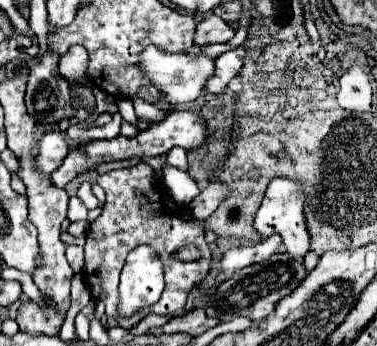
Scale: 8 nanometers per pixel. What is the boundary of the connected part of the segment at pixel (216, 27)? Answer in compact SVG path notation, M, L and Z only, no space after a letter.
M209 16L197 24L195 44L221 44L229 42L235 36L235 30L229 22L223 22L219 16Z

